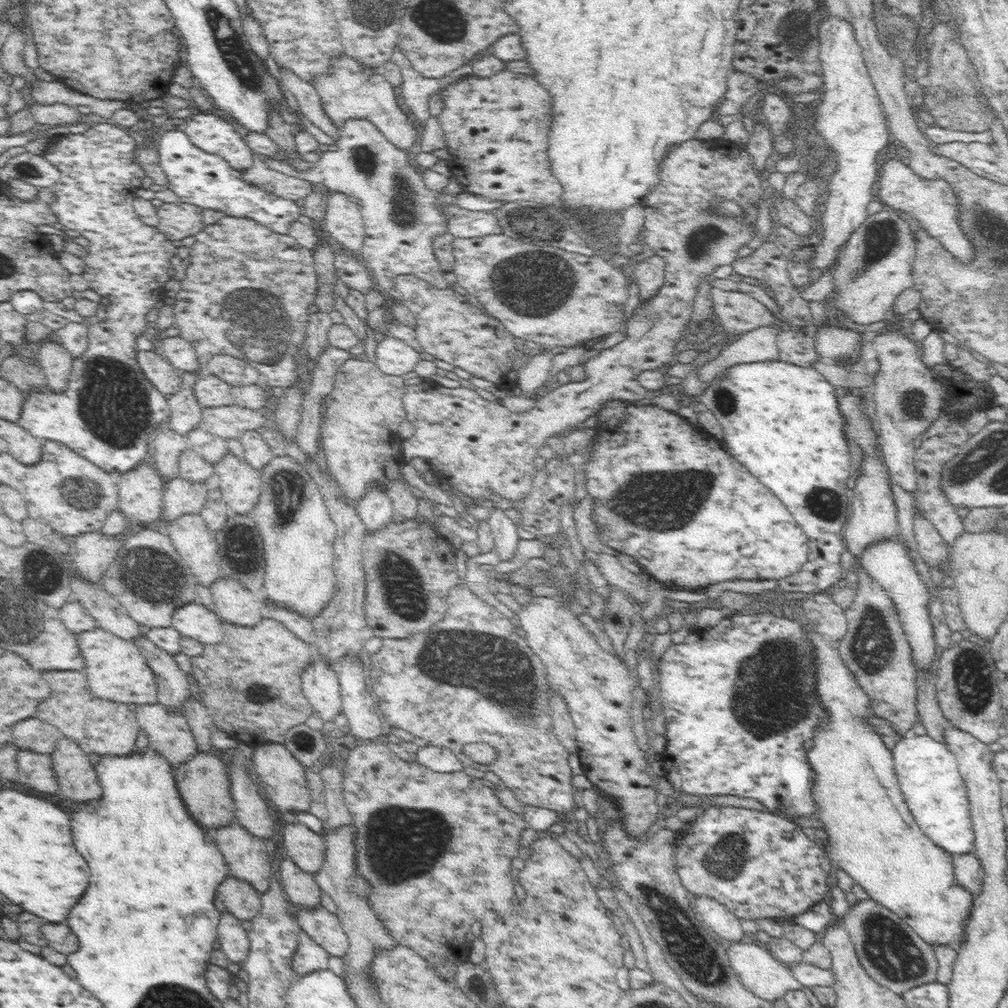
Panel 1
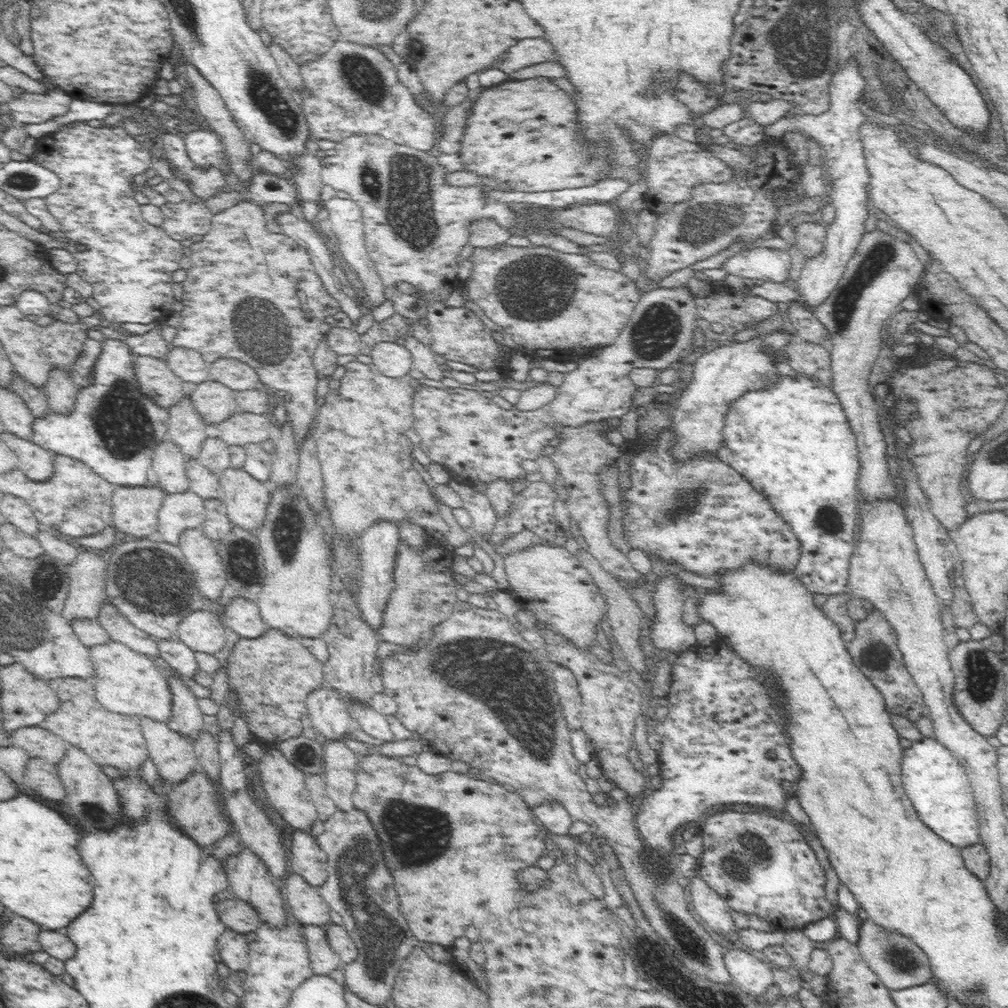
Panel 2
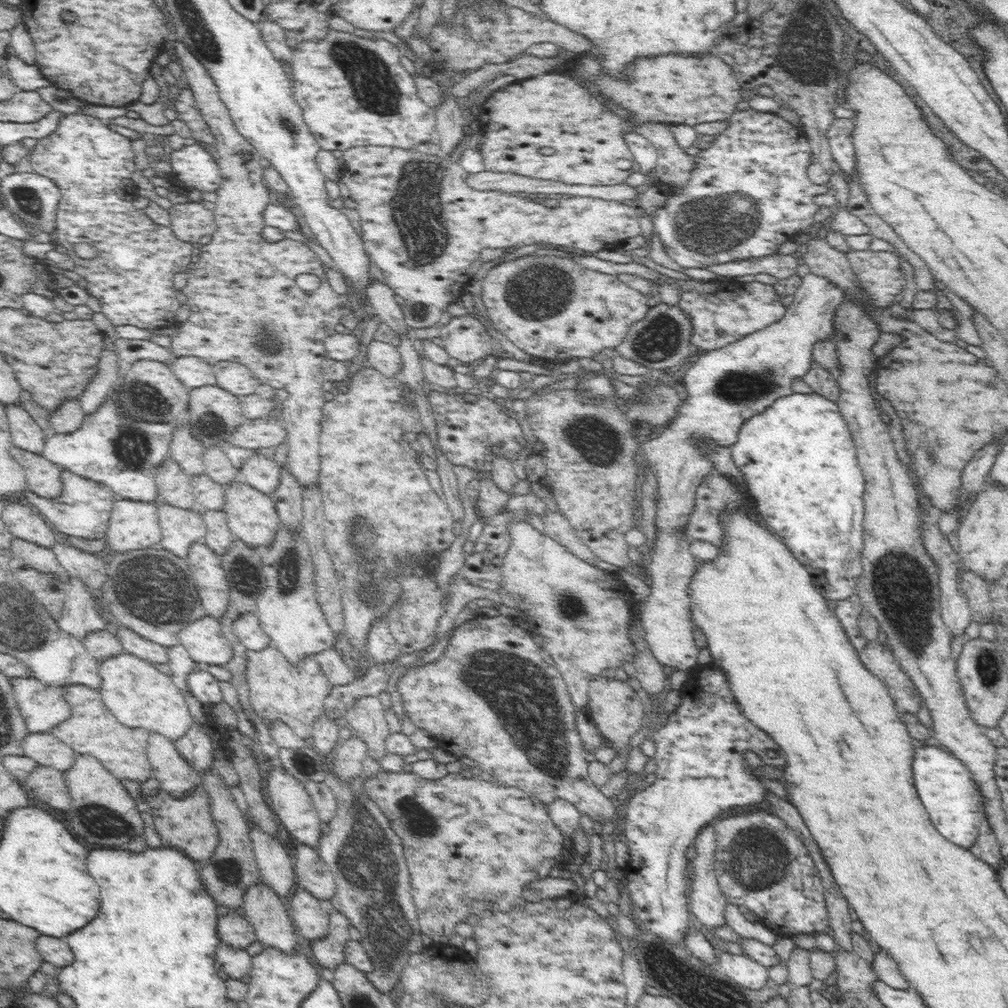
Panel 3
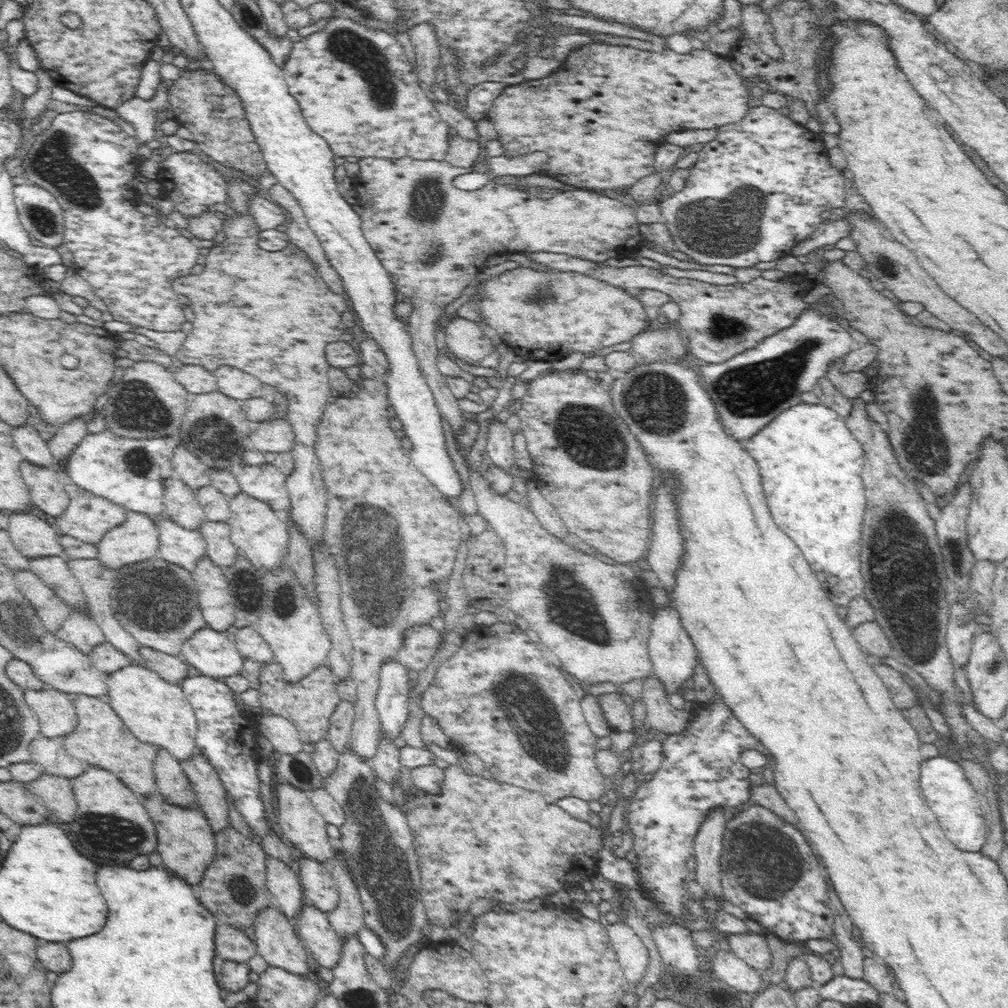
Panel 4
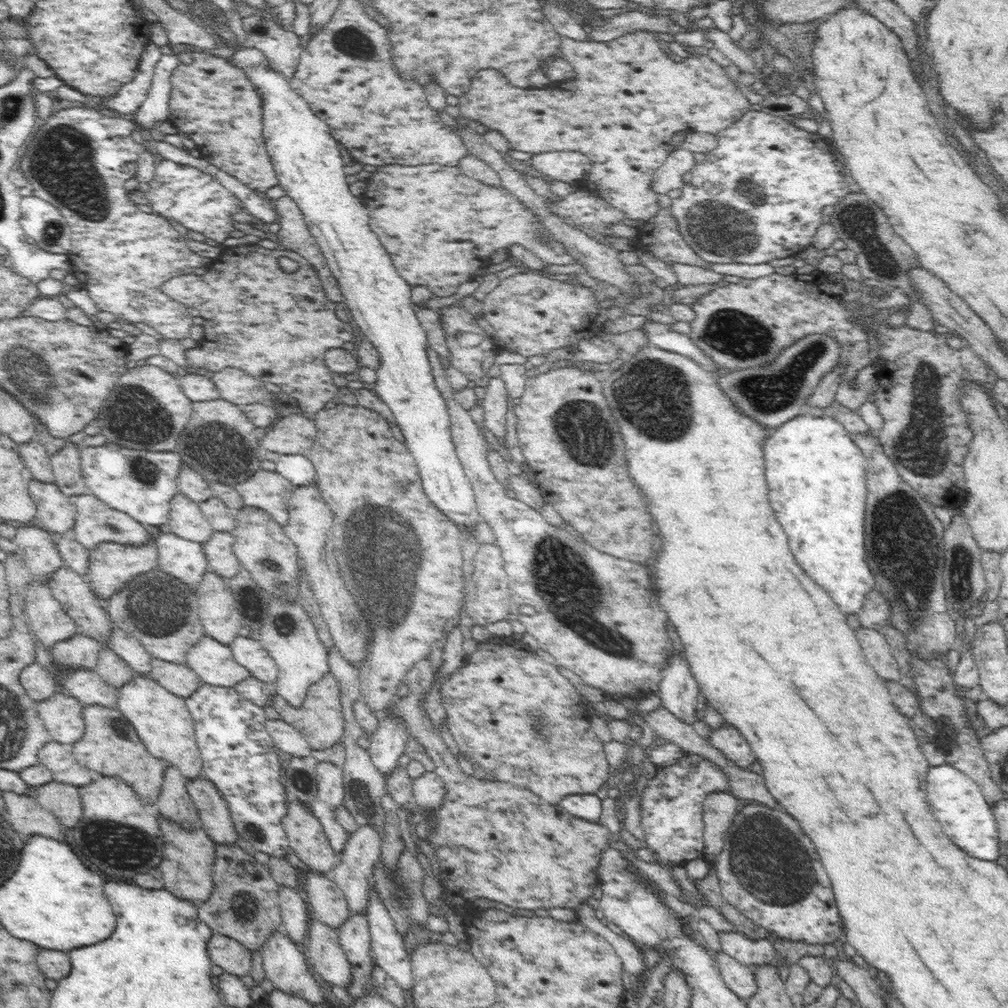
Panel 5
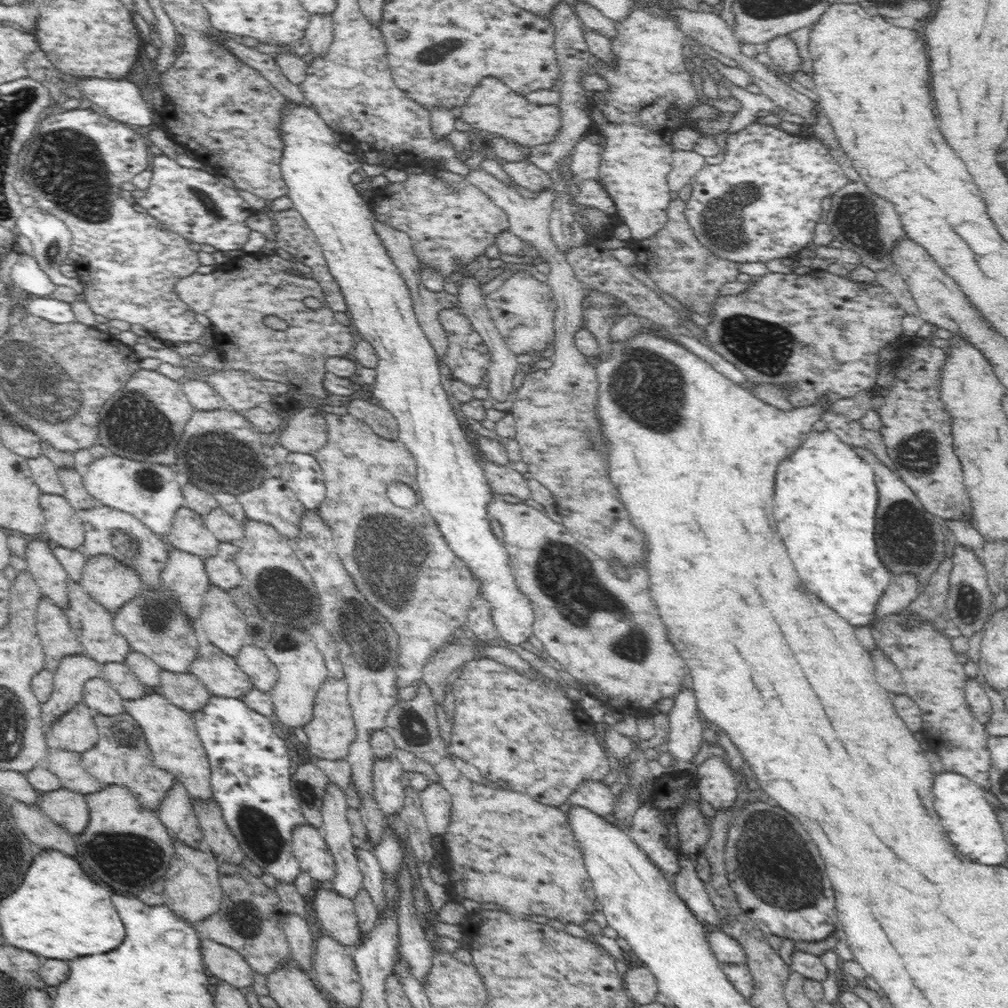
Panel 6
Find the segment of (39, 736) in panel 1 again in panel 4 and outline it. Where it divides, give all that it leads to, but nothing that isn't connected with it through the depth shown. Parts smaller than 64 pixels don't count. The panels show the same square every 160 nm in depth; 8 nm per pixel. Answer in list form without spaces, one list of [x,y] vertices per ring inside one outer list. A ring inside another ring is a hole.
[[[40,736],[30,744],[34,760],[44,767],[48,774],[68,776],[70,779],[77,777],[87,769],[88,764],[72,756],[61,744],[61,739],[49,739]]]

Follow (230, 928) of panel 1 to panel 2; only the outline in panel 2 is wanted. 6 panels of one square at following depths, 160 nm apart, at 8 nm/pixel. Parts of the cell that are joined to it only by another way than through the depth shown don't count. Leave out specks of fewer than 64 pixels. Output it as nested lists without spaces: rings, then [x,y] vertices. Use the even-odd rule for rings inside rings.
[[[226,928],[219,936],[217,953],[232,973],[242,974],[249,966],[249,947],[243,934]]]

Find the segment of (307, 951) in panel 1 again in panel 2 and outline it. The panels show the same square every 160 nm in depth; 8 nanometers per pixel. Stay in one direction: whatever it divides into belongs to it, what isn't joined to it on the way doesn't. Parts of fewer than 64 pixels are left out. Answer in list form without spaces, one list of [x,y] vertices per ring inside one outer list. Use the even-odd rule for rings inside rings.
[[[303,926],[301,933],[310,954],[310,967],[314,975],[329,975],[332,970],[343,969],[342,960],[328,943],[326,926]]]

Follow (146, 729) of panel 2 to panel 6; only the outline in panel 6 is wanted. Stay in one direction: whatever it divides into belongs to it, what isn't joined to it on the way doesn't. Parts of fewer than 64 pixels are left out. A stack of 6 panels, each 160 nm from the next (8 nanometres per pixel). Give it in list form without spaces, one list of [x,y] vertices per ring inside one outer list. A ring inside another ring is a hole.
[[[176,780],[170,787],[155,811],[174,839],[194,848],[203,845],[193,801],[180,781]]]

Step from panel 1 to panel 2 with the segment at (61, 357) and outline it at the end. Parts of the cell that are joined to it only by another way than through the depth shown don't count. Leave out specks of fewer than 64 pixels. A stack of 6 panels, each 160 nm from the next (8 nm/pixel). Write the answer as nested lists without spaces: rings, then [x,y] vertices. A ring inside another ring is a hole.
[[[52,367],[42,389],[45,391],[46,400],[48,400],[48,412],[72,414],[79,388],[72,381],[68,371],[64,371],[60,367]]]

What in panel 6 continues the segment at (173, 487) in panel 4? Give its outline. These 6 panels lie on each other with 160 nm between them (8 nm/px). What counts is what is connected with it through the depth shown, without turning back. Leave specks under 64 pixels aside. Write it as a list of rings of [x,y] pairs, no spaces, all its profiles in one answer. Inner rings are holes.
[[[184,506],[178,508],[173,518],[173,523],[168,535],[164,538],[169,543],[170,547],[174,547],[177,550],[182,550],[187,554],[194,554],[202,560],[205,558],[212,558],[216,556],[219,551],[220,542],[212,534],[205,525],[204,516],[194,512],[194,510]]]

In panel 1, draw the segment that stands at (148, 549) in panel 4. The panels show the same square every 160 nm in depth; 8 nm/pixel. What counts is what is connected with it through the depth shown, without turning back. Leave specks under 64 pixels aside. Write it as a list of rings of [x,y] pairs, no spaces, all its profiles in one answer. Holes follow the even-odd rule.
[[[150,460],[138,464],[132,472],[120,474],[117,485],[117,509],[128,523],[162,522],[162,494],[165,479]]]

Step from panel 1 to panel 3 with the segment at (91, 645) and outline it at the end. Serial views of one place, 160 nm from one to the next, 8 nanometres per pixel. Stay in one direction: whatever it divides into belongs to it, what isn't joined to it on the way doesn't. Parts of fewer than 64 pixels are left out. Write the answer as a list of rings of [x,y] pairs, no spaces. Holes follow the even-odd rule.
[[[124,652],[105,658],[99,664],[99,676],[102,678],[102,687],[99,691],[101,692],[102,700],[106,708],[110,710],[120,723],[133,729],[144,728],[148,732],[160,733],[174,742],[177,741],[177,738],[186,734],[194,719],[192,714],[190,714],[188,705],[186,705],[185,696],[172,682],[170,674],[167,675],[158,671],[151,662]]]

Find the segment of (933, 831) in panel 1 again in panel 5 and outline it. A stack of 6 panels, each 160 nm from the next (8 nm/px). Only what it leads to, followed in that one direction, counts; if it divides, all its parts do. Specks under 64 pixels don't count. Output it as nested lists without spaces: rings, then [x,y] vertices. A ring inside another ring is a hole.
[[[948,763],[932,766],[926,780],[928,804],[934,816],[942,822],[946,834],[966,834],[966,836],[948,836],[956,846],[966,854],[980,860],[995,861],[1003,853],[998,840],[995,816],[992,806],[987,803],[980,785],[969,775],[964,774]]]

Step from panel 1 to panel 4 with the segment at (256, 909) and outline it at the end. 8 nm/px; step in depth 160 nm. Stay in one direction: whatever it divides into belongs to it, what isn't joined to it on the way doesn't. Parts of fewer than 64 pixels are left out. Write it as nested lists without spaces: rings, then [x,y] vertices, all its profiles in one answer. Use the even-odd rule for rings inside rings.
[[[218,925],[215,931],[215,952],[222,959],[231,962],[247,963],[257,954],[257,945],[242,930],[229,926]]]

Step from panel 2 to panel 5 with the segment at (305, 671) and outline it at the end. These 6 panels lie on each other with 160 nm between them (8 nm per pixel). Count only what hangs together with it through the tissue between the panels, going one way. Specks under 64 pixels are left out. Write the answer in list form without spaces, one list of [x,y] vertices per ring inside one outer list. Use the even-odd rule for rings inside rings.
[[[328,671],[328,674],[324,674],[318,682],[308,688],[307,698],[304,698],[300,708],[288,705],[288,702],[284,698],[280,698],[278,694],[272,697],[270,705],[284,721],[302,733],[312,750],[322,750],[326,747],[333,747],[336,743],[344,740],[345,718],[340,694],[336,677]]]

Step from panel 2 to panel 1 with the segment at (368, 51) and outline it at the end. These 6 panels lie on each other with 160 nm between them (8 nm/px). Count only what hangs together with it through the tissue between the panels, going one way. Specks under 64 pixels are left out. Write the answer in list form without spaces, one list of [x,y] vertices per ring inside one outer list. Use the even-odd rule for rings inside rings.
[[[342,54],[340,58],[332,58],[332,64],[328,67],[328,74],[322,74],[320,78],[314,78],[316,84],[313,86],[320,95],[324,113],[334,122],[334,125],[339,129],[348,119],[366,119],[396,147],[400,149],[410,149],[417,143],[418,133],[416,128],[408,119],[408,116],[398,107],[396,103],[396,94],[394,87],[388,82],[384,82],[382,69],[368,70],[363,68],[364,65],[354,61],[352,57]],[[334,70],[338,72],[334,72]],[[380,72],[380,74],[376,74]]]

